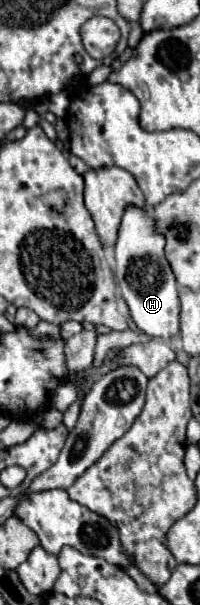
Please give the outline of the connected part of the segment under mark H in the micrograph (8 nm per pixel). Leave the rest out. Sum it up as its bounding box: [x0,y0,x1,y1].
[114,207,180,339]

